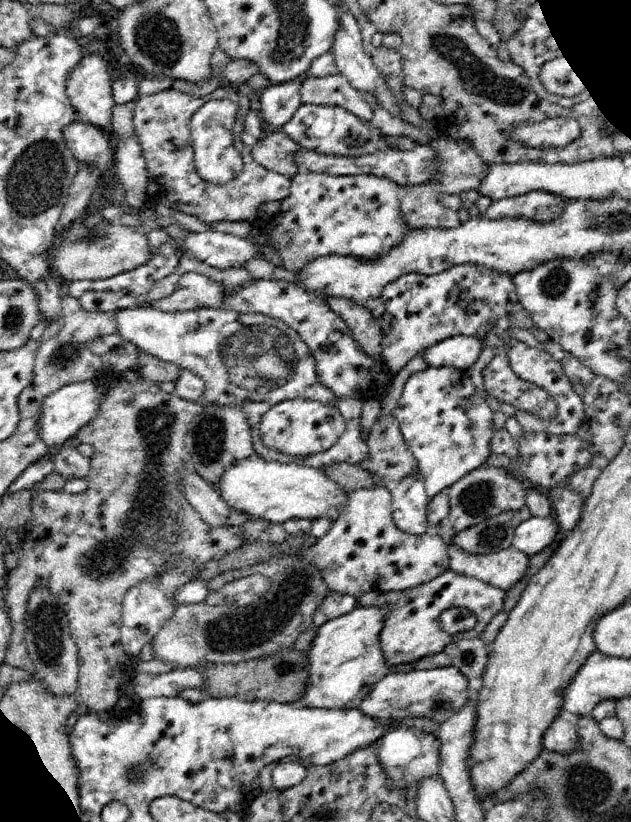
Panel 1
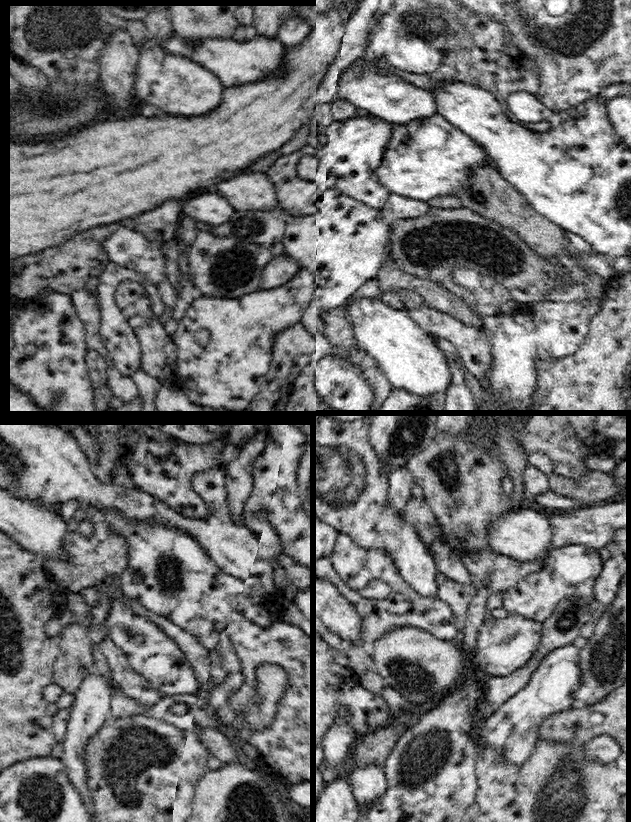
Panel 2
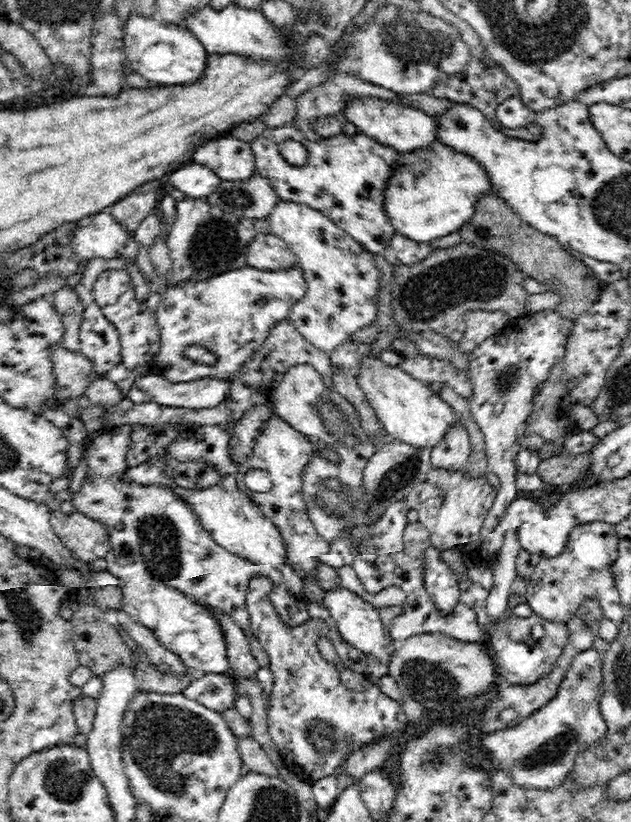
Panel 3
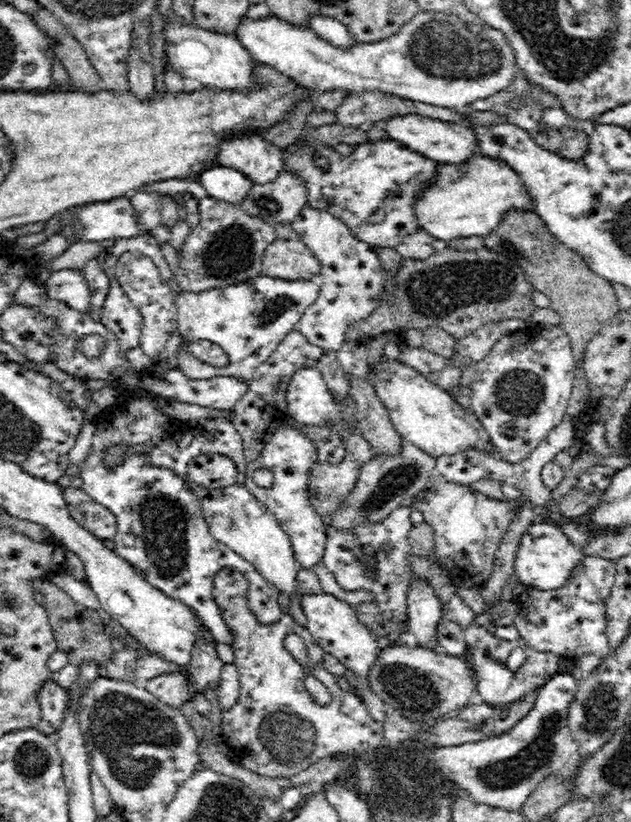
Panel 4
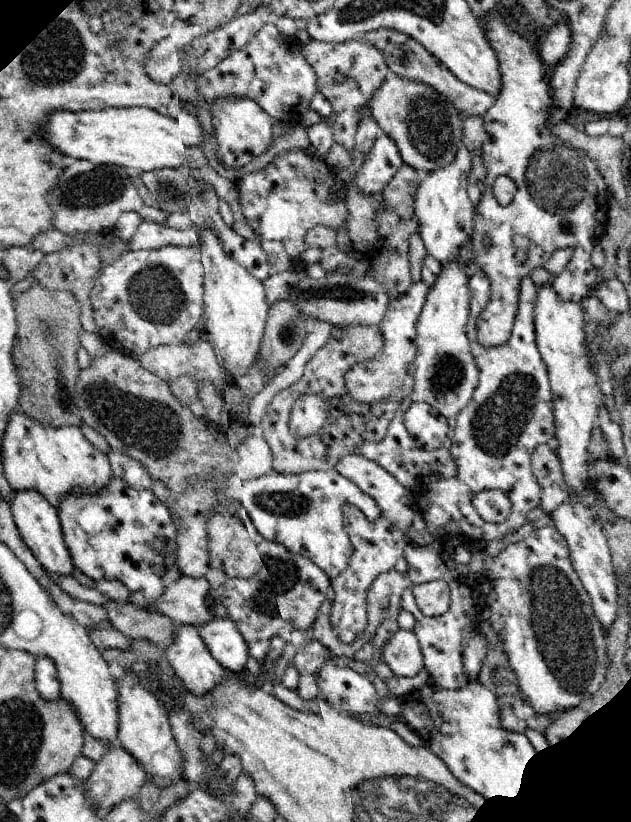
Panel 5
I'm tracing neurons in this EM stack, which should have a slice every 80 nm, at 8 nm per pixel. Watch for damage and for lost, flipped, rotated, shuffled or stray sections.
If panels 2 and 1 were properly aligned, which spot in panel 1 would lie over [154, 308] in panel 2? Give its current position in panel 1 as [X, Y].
[520, 417]

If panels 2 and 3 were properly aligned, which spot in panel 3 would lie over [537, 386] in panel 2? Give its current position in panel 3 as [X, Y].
[525, 391]

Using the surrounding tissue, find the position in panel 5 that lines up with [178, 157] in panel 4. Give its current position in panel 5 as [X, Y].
[246, 701]

